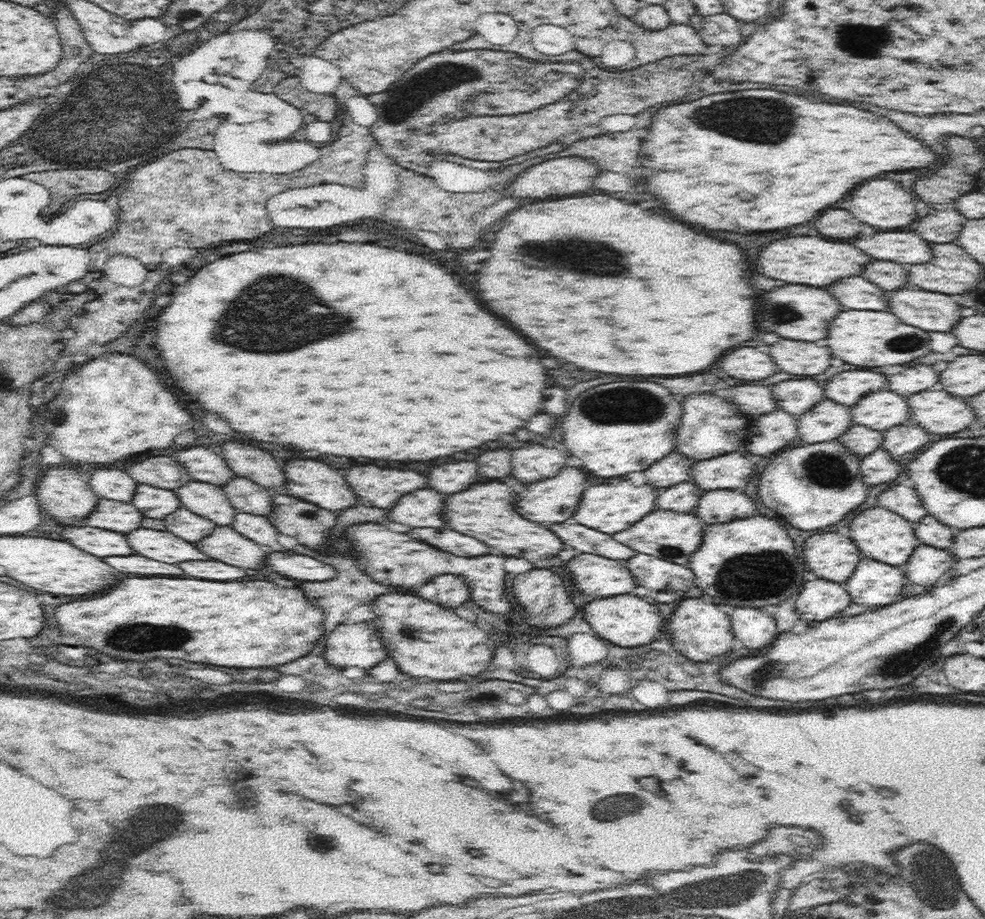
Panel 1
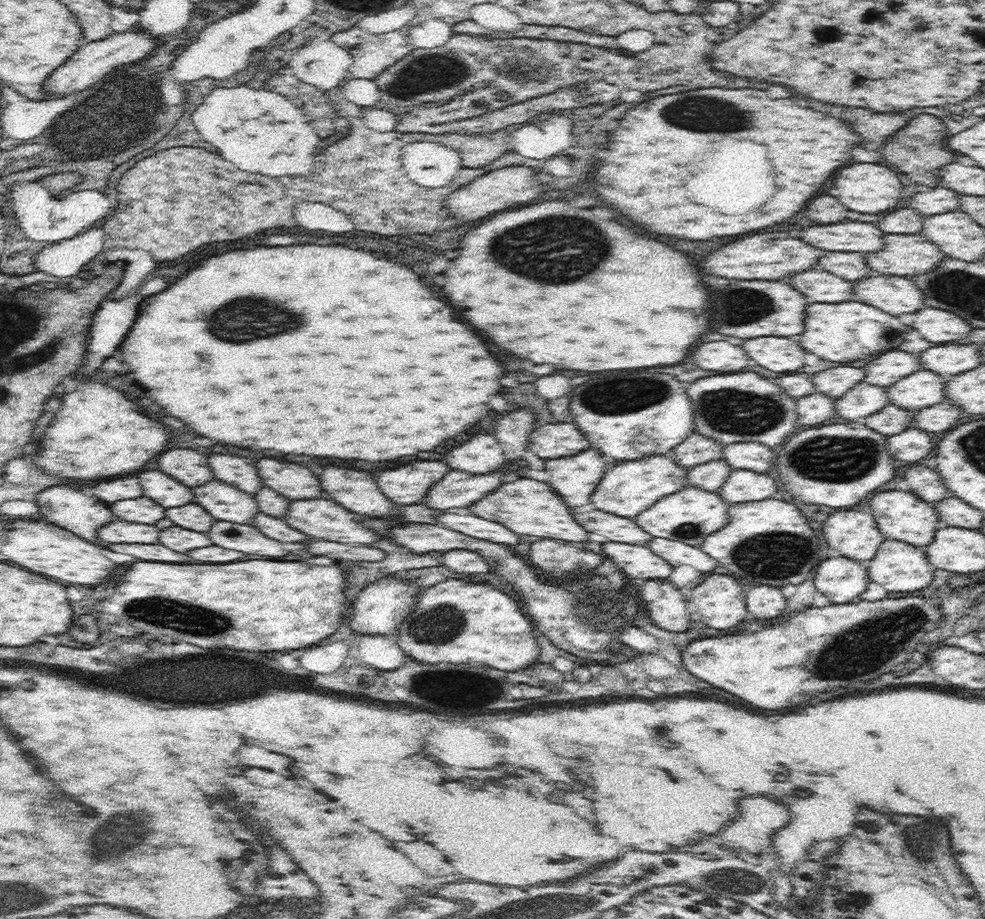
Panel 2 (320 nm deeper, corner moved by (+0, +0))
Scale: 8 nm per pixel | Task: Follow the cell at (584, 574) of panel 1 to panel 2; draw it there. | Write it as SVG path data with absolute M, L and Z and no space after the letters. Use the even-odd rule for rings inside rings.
M606 541L602 544L604 556L612 559L627 579L665 579L672 574L672 565L654 554L647 545L633 545Z

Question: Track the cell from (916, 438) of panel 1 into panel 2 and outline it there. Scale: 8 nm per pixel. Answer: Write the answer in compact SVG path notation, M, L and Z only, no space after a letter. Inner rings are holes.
M945 399L934 406L912 413L912 426L924 429L928 433L942 432L951 429L964 415L958 404Z

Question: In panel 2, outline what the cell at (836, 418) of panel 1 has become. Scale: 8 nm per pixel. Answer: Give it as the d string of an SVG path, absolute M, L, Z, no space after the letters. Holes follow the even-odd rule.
M866 382L856 384L834 402L834 416L840 417L838 423L864 420L870 414L882 410L888 402L887 388L879 388Z

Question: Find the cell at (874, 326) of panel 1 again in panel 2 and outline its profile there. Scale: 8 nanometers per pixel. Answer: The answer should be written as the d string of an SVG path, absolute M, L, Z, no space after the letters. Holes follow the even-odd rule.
M852 298L841 303L808 304L804 332L799 339L804 351L830 362L846 363L868 358L878 352L884 354L898 350L908 328L882 309Z

